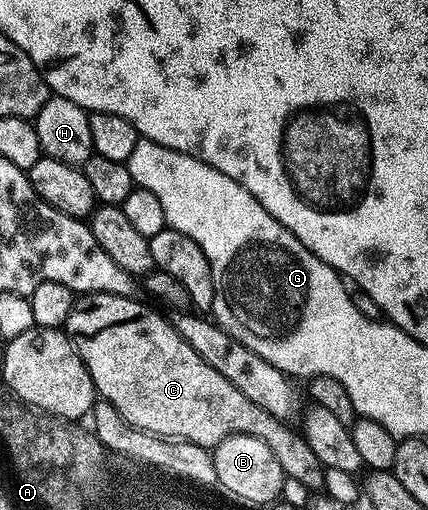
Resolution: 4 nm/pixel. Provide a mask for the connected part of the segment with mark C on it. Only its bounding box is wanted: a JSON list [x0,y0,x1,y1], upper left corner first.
[64,293,326,490]

